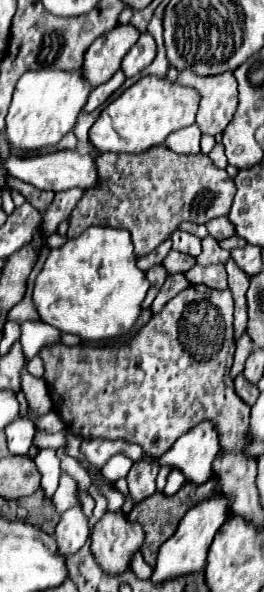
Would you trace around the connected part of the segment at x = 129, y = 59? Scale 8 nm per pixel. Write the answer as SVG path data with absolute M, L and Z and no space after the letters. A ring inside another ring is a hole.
M146 31L140 35L136 45L126 53L126 57L122 61L122 71L126 73L126 77L138 75L140 71L144 71L152 63L154 57L156 57L156 41Z

